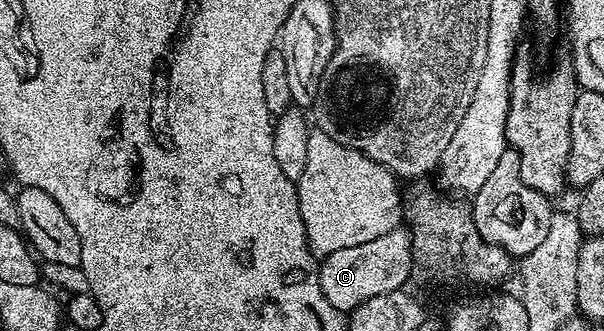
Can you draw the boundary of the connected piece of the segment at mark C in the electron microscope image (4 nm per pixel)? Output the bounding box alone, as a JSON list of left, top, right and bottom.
[317,226,413,314]

